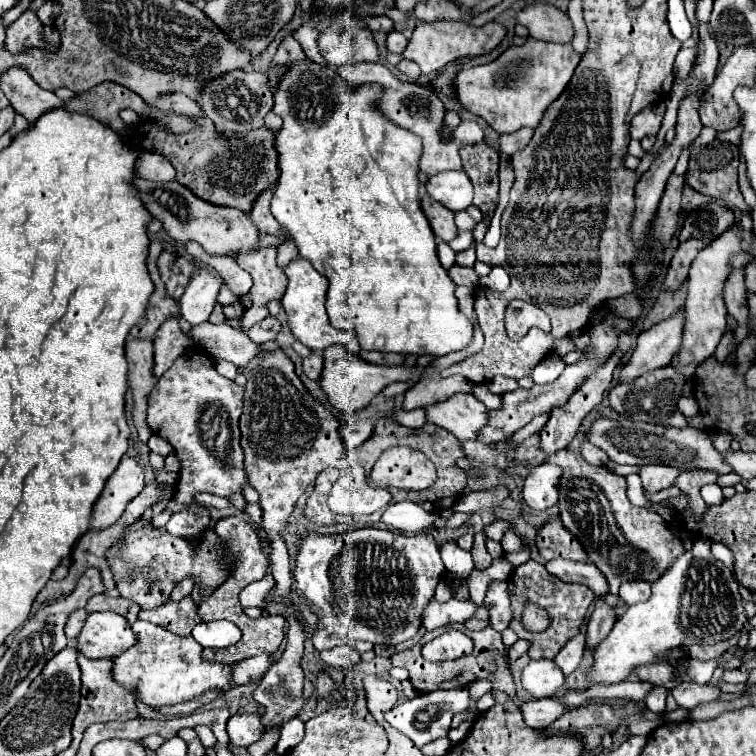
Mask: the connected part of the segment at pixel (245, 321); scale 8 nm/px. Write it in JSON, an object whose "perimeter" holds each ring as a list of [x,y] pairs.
{"perimeter":[[[253,305],[245,311],[241,319],[241,329],[243,331],[248,331],[255,323],[263,320],[268,314],[269,311],[266,307]]]}

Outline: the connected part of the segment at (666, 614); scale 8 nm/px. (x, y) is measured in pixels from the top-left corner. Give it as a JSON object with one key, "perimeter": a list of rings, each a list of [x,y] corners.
{"perimeter":[[[697,537],[693,547],[683,553],[671,567],[669,571],[659,577],[651,589],[653,595],[649,601],[645,603],[637,603],[631,605],[613,625],[611,633],[599,643],[599,647],[593,651],[593,665],[585,671],[589,683],[593,685],[613,685],[613,683],[621,683],[625,681],[631,671],[639,665],[647,665],[647,663],[657,663],[663,653],[667,653],[673,647],[679,645],[695,645],[695,643],[719,643],[719,641],[727,641],[731,637],[735,637],[743,625],[745,625],[745,613],[743,613],[743,605],[741,605],[741,595],[739,595],[739,583],[733,577],[733,573],[721,563],[717,561],[711,551],[709,551],[711,541],[705,537]]]}

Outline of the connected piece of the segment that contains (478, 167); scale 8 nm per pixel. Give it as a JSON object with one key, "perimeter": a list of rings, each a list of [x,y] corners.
{"perimeter":[[[483,141],[471,147],[463,147],[459,155],[463,161],[463,171],[469,175],[475,187],[473,205],[481,209],[485,219],[491,219],[499,203],[499,179],[497,179],[499,153],[489,143]]]}

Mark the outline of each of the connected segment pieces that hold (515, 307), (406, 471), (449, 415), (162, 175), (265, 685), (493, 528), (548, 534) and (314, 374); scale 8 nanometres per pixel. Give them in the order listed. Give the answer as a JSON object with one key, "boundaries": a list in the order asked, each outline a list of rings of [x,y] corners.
{"boundaries":[[[[513,301],[507,307],[505,325],[507,325],[507,335],[513,341],[519,341],[521,337],[525,337],[533,325],[537,325],[545,333],[551,331],[547,313],[539,311],[539,307],[535,307],[533,303],[527,303],[527,301]]],[[[391,447],[375,463],[371,479],[375,485],[383,487],[419,491],[433,485],[436,470],[421,451],[411,447]]],[[[453,395],[451,399],[425,407],[427,421],[445,427],[459,441],[477,441],[479,431],[487,425],[487,407],[473,395]]],[[[161,153],[139,155],[133,171],[137,177],[149,179],[149,181],[173,181],[175,179],[175,169]]],[[[277,611],[277,615],[281,615],[287,625],[289,625],[289,631],[287,631],[287,647],[285,647],[285,653],[281,657],[281,661],[277,661],[267,673],[265,677],[261,679],[259,687],[253,691],[253,699],[265,707],[265,713],[263,713],[263,725],[265,727],[279,727],[283,725],[285,721],[293,719],[299,709],[303,707],[303,671],[299,667],[299,659],[303,655],[303,643],[305,643],[305,625],[297,619],[295,613],[281,613]]],[[[497,519],[497,521],[491,521],[483,527],[483,533],[489,537],[489,539],[495,539],[495,541],[501,541],[503,533],[507,531],[507,523],[503,519]]],[[[559,519],[545,525],[537,533],[537,549],[547,561],[549,559],[559,559],[559,557],[579,559],[579,561],[587,559],[587,553],[581,547],[581,543],[561,525]]],[[[313,353],[309,357],[303,357],[303,373],[309,377],[309,379],[319,379],[321,375],[321,367],[323,367],[323,357]]]]}

